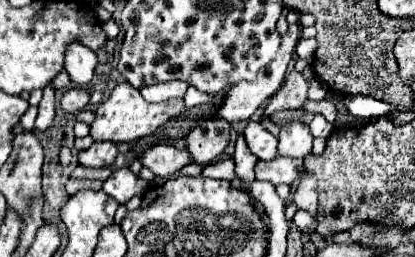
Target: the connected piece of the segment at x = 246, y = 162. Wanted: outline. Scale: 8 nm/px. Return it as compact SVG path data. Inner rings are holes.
M242 133L236 139L234 161L236 161L236 175L242 177L242 179L246 179L246 181L254 181L254 165L256 165L258 159L246 147L246 141L244 141L244 135Z

